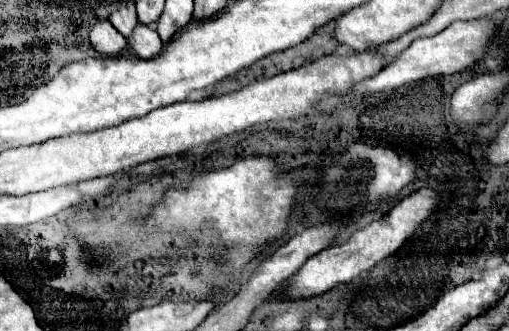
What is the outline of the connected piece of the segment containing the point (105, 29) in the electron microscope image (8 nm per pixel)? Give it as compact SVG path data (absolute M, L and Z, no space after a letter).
M99 21L91 27L89 33L91 45L95 47L97 53L101 55L117 55L127 47L127 39L117 33L117 29L113 29L113 25L109 21Z

